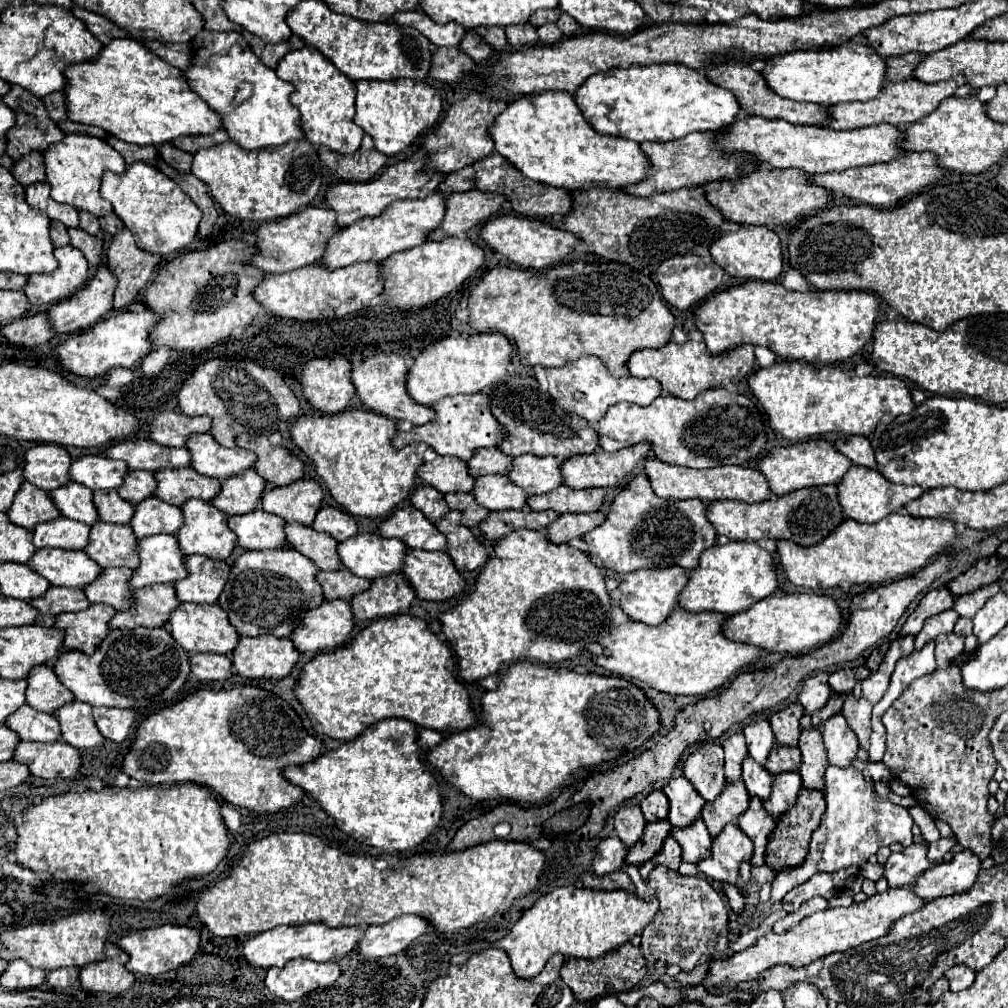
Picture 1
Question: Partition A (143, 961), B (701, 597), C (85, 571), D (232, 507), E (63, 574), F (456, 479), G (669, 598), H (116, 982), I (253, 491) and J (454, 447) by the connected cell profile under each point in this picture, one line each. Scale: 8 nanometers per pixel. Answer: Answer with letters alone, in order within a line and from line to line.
A
B
C E
D I
F
G
H
J

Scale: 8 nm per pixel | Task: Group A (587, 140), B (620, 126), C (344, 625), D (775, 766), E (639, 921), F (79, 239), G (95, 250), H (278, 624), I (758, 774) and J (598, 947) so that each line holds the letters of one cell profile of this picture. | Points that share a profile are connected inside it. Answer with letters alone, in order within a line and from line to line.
A
B
C
D
E J
F G
H
I

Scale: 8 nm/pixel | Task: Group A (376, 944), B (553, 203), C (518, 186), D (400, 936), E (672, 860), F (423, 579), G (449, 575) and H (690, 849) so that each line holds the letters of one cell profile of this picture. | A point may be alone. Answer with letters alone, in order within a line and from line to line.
A D
B C
E
F G
H

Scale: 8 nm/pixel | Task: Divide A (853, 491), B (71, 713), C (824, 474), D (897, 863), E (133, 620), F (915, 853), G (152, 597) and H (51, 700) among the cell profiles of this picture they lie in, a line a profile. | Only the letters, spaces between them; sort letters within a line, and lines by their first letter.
A
B
C
D F
E G
H

